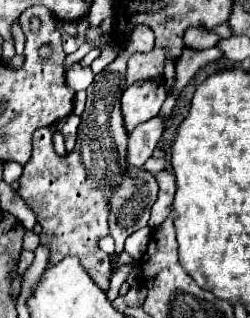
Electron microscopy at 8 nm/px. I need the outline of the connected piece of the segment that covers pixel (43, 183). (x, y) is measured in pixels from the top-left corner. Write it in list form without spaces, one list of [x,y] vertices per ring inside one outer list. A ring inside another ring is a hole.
[[[139,24],[135,30],[131,30],[129,40],[125,40],[119,46],[119,56],[103,72],[95,74],[91,86],[87,88],[87,104],[85,104],[85,112],[81,116],[81,126],[79,126],[79,132],[77,132],[75,148],[71,152],[67,152],[65,156],[55,154],[53,146],[51,146],[53,128],[39,128],[33,134],[33,154],[31,154],[29,162],[23,166],[23,174],[19,178],[19,196],[35,212],[37,222],[43,228],[39,238],[41,238],[43,246],[49,246],[49,266],[57,264],[65,256],[77,256],[81,266],[85,268],[85,272],[105,292],[109,290],[111,258],[109,258],[109,254],[105,254],[97,246],[97,242],[103,236],[109,236],[111,204],[107,204],[107,200],[111,198],[111,192],[115,192],[117,186],[121,184],[121,180],[127,172],[127,166],[129,166],[127,164],[127,130],[125,130],[123,114],[121,114],[121,94],[127,88],[127,84],[125,84],[125,64],[127,64],[127,58],[131,58],[135,52],[149,52],[153,48],[153,42],[155,42],[155,38],[153,38],[151,28]]]

